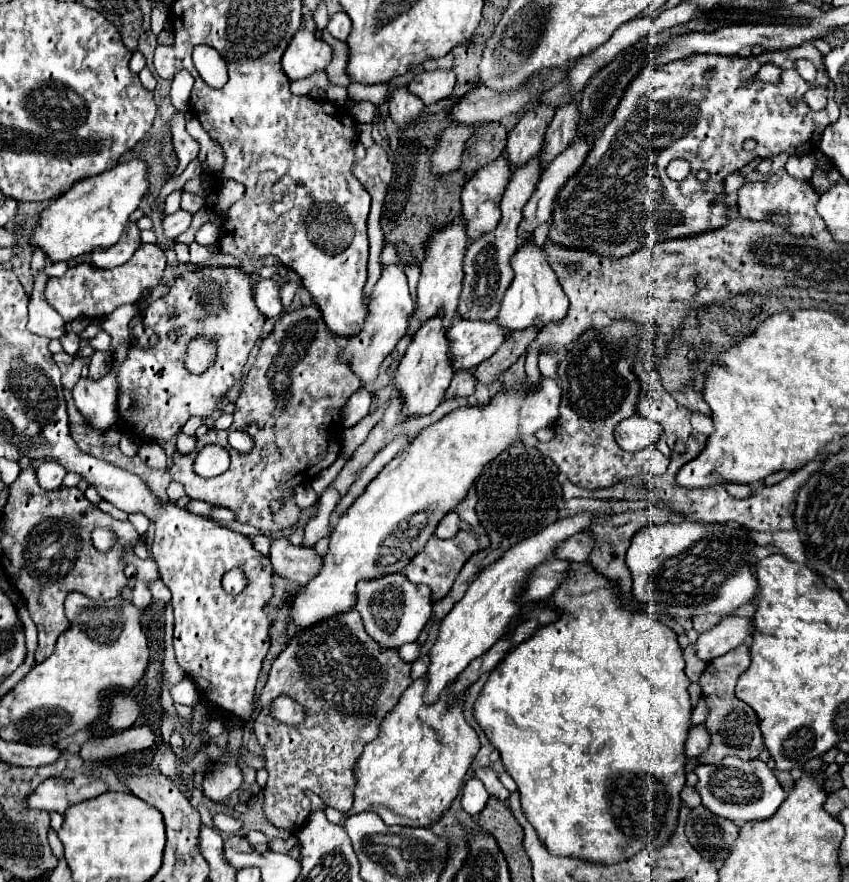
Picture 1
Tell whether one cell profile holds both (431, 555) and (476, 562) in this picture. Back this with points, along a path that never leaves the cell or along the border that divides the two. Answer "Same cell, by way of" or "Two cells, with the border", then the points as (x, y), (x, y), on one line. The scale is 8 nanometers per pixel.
Two cells, with the border (434, 602), (443, 600), (449, 594), (457, 575), (461, 572), (463, 565), (469, 560), (469, 557), (490, 545), (489, 536), (480, 528)

